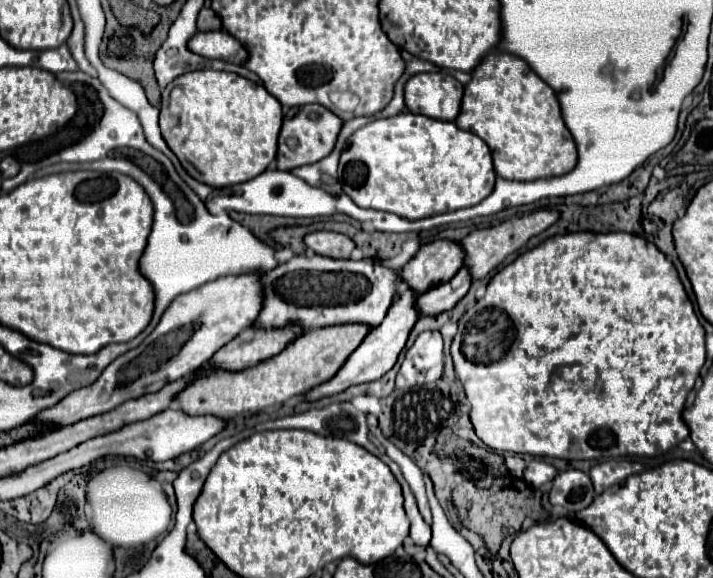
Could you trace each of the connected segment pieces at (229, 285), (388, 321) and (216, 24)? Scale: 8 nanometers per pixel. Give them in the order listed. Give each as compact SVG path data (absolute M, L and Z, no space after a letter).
M261 274L223 276L177 296L161 316L157 328L137 348L113 360L93 386L71 392L57 406L41 412L35 420L55 426L75 424L89 416L109 412L125 400L159 392L165 384L185 378L193 370L201 368L201 364L205 364L221 346L231 342L241 330L249 328L255 322L263 300L259 278Z
M411 290L403 292L399 296L399 300L395 300L385 316L385 320L369 330L369 336L365 336L365 340L361 342L361 346L349 356L349 360L341 366L341 370L325 384L321 384L319 388L313 388L305 398L307 400L319 400L321 396L333 396L337 392L347 390L349 386L361 384L361 382L373 382L379 380L385 372L389 372L393 368L393 364L397 362L399 352L403 350L409 330L413 328L413 324L417 322L417 310L415 310L415 294Z
M203 8L203 10L199 12L197 28L199 28L201 32L207 32L207 30L221 30L223 24L221 24L221 18L219 18L211 8Z

